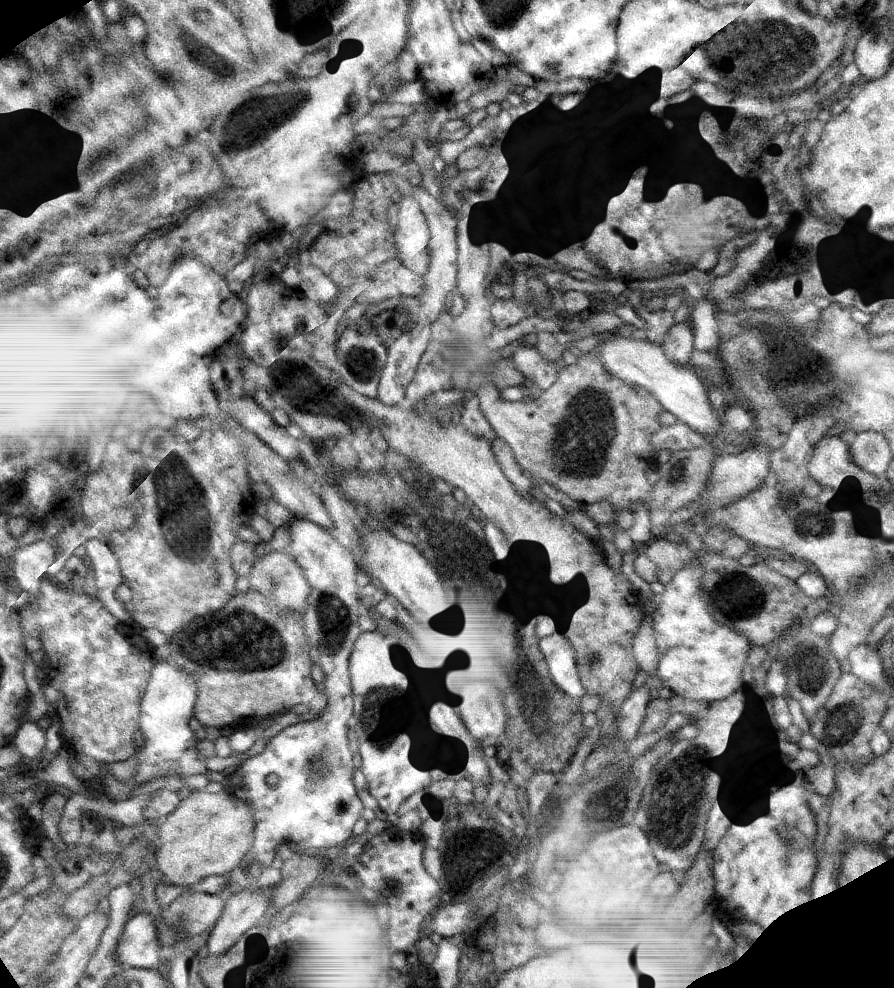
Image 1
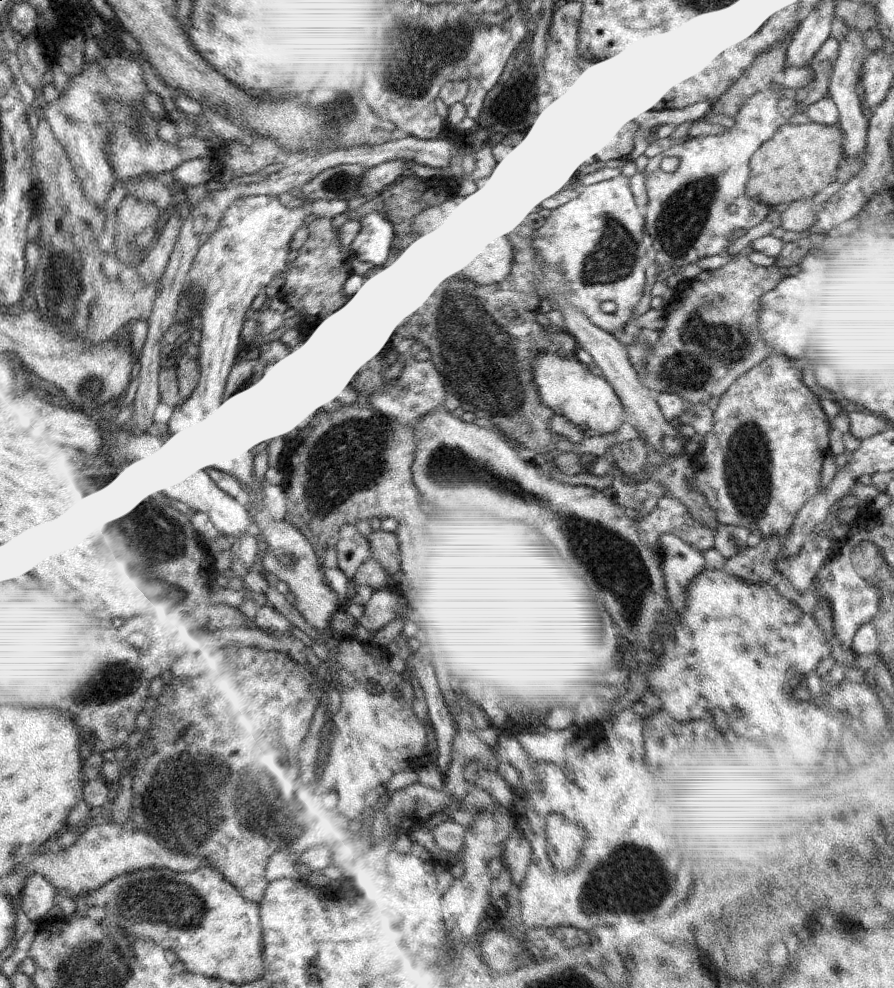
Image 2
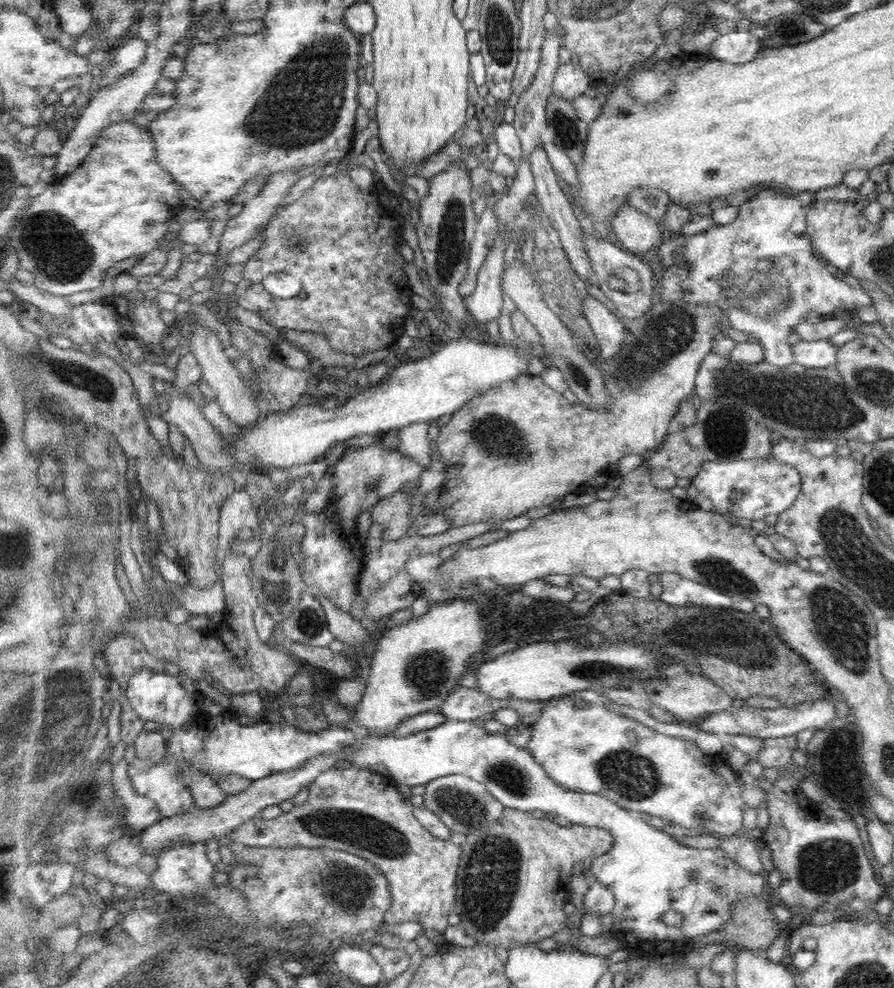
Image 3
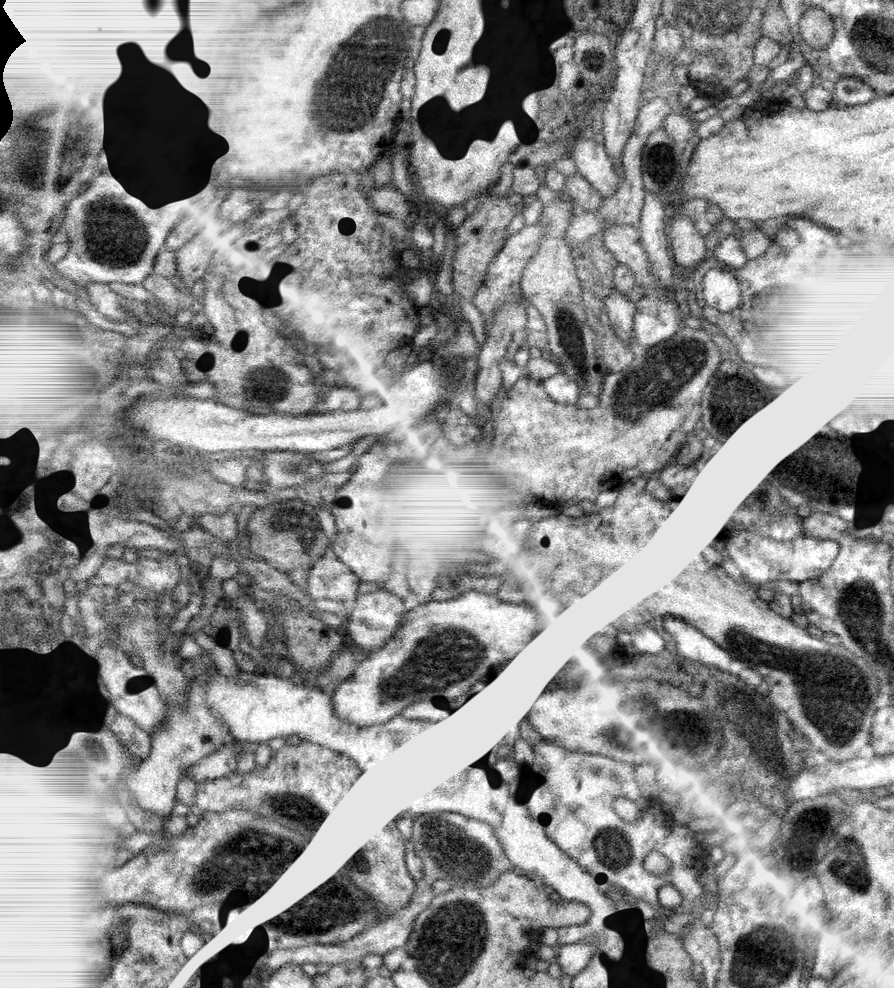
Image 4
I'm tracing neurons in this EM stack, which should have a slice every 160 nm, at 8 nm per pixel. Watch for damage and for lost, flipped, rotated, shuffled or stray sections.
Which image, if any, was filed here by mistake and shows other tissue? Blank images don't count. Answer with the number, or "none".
none

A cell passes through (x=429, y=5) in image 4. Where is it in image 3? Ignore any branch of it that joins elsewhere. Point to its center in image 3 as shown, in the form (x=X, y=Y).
(x=363, y=19)

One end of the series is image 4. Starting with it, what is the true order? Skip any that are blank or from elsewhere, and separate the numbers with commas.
4, 3, 1, 2

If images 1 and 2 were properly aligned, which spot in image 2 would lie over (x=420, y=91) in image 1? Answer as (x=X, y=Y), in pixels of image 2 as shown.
(x=462, y=881)

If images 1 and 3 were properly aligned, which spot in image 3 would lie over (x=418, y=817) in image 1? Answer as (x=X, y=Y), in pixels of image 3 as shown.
(x=770, y=805)

